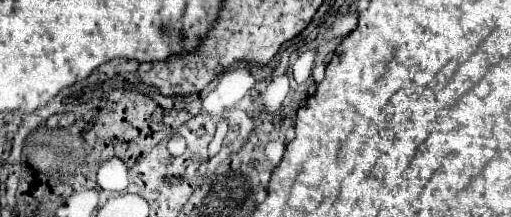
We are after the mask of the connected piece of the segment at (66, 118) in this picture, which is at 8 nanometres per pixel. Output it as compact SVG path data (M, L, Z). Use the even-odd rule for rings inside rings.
M57 113L47 119L47 125L49 127L67 127L67 125L73 125L75 119L77 119L75 113Z

